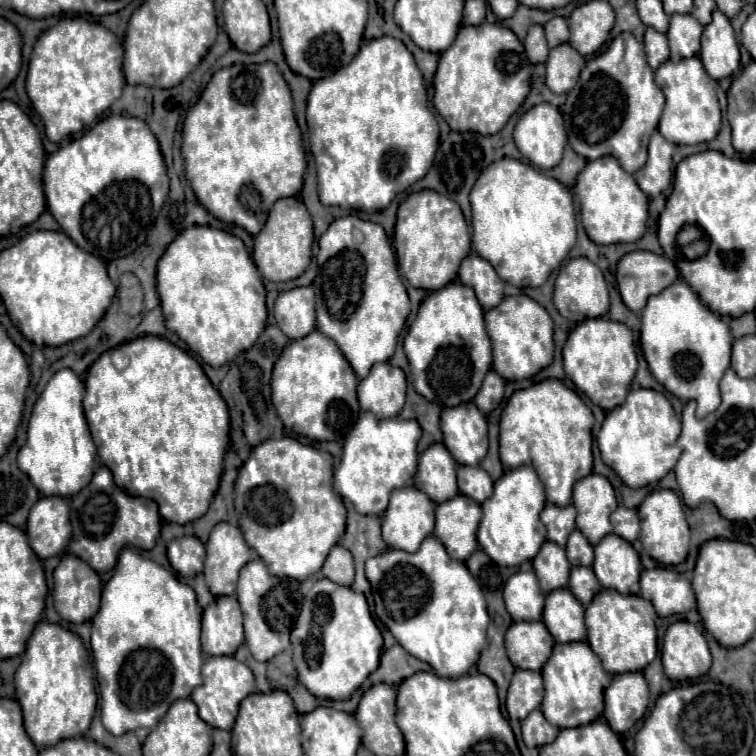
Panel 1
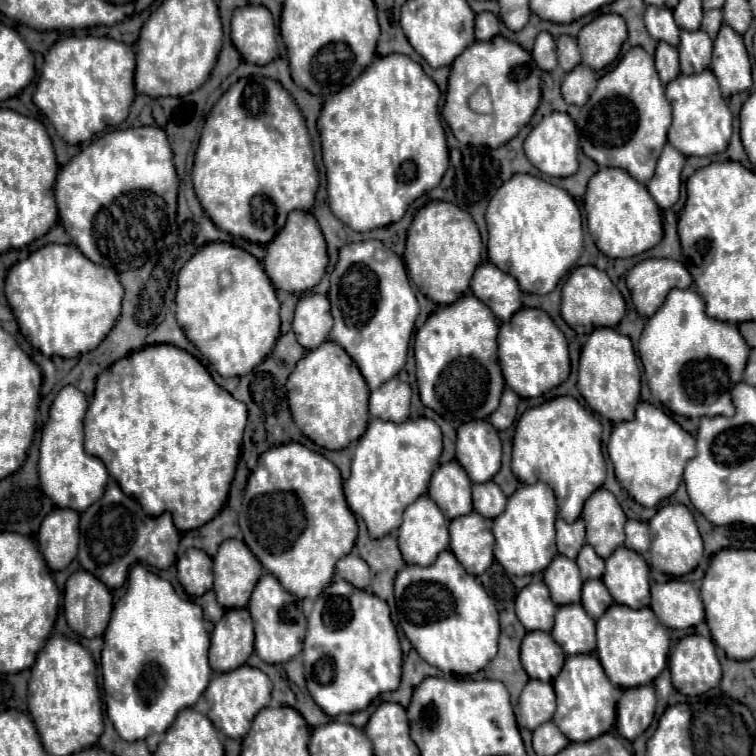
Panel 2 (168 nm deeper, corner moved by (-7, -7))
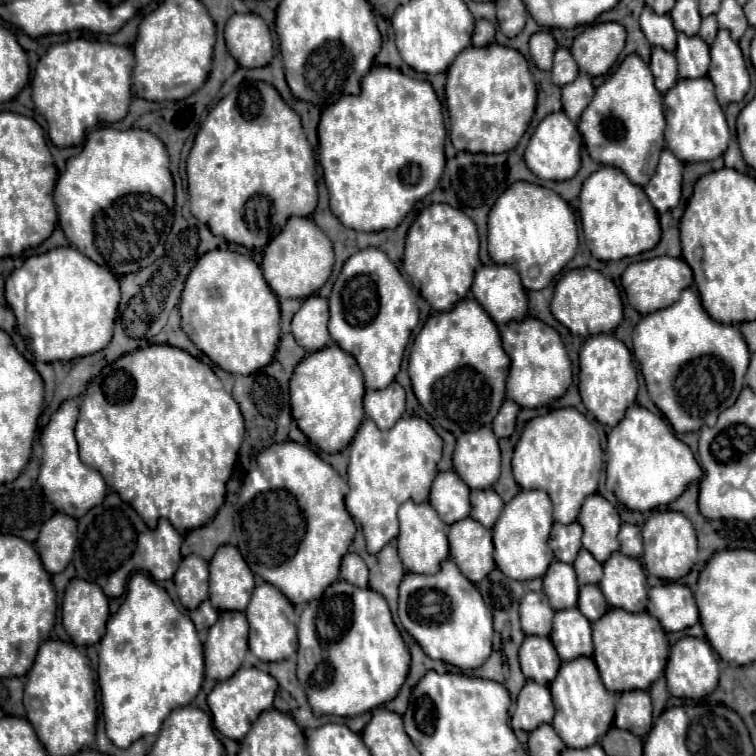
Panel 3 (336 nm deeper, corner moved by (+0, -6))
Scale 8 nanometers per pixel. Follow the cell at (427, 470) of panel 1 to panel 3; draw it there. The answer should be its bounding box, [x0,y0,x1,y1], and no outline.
[430,471,470,525]

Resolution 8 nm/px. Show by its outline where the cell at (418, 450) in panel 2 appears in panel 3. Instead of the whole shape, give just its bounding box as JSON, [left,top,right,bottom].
[346,417,442,553]

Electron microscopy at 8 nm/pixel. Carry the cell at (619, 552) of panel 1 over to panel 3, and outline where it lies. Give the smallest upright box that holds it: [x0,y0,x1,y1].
[598,553,648,611]

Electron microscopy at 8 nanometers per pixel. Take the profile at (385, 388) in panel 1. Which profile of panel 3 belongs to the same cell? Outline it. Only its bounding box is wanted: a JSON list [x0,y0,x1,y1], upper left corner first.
[364,381,406,429]

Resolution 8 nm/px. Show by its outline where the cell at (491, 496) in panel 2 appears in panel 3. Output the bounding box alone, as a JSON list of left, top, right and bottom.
[470,489,504,527]

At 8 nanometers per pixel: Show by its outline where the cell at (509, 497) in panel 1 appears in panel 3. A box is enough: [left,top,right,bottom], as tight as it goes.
[492,489,554,581]

